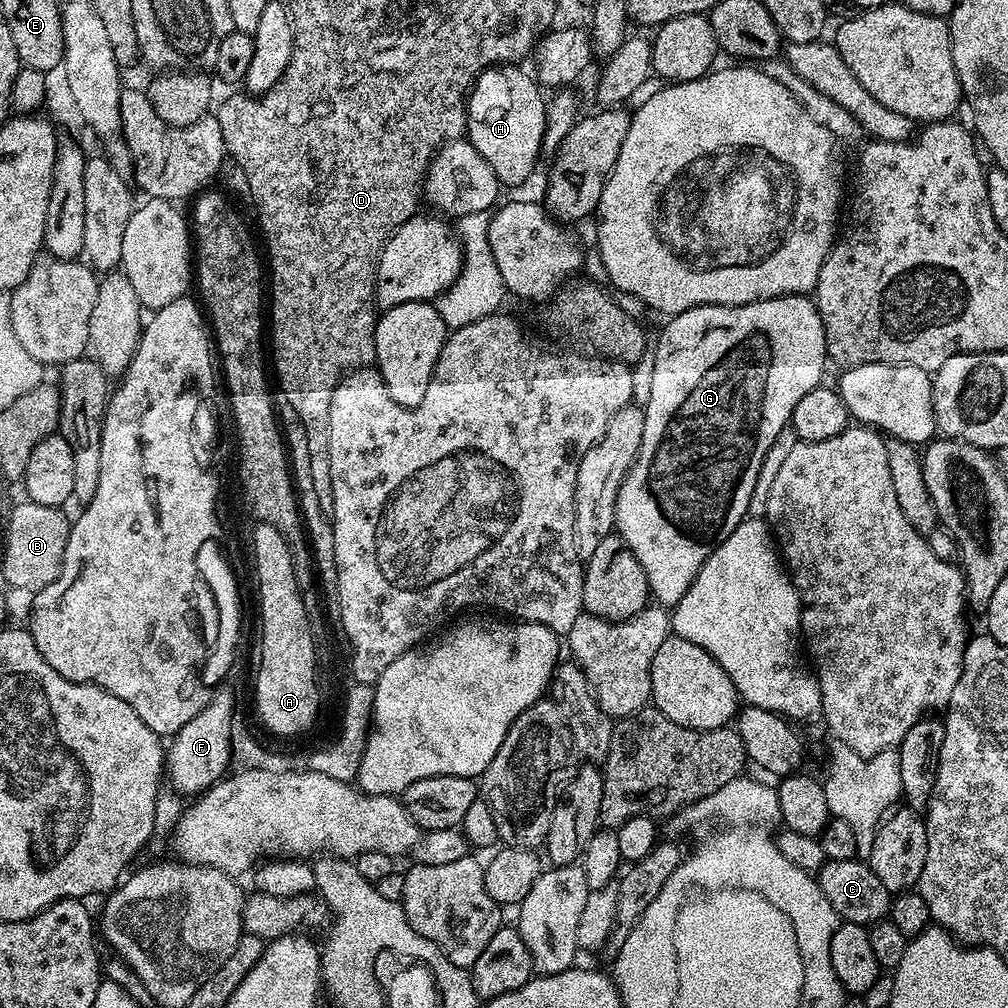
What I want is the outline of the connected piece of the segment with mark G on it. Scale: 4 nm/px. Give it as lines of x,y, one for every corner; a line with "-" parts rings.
807,295
779,296
749,304
703,304
685,312
677,312
669,320
672,321
660,332
660,341
654,344
654,378
650,382
650,394
643,405
646,430
642,430
642,446
618,492
615,527
634,558
642,562
651,599
660,606
674,606
680,601
700,573
702,565
708,561
708,555
716,549
717,544
726,542
726,538
730,538
730,534
734,534
736,527
749,515
751,495
754,494
763,459
773,445
774,438
778,437
778,432
791,421
794,406
798,406
798,402
802,402
810,390
821,387
823,380
820,379
824,376
828,354
822,318
816,309
815,299

